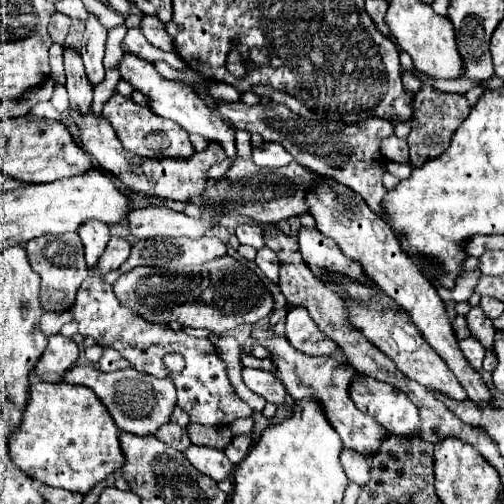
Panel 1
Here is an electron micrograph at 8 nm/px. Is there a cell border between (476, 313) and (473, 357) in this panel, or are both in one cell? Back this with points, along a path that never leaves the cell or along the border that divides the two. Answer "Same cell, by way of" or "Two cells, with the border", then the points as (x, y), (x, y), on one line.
Two cells, with the border (470, 337), (473, 337), (475, 338), (475, 340), (478, 340), (483, 345), (483, 348), (485, 348), (486, 351)

